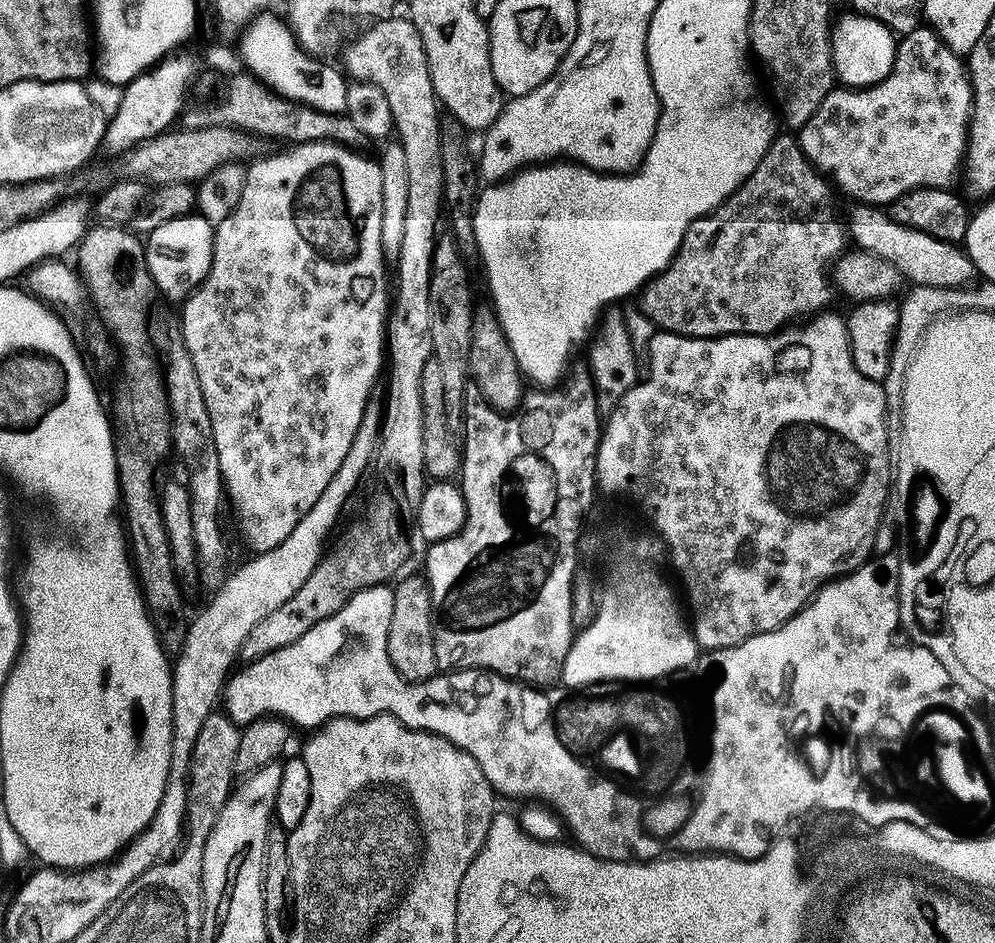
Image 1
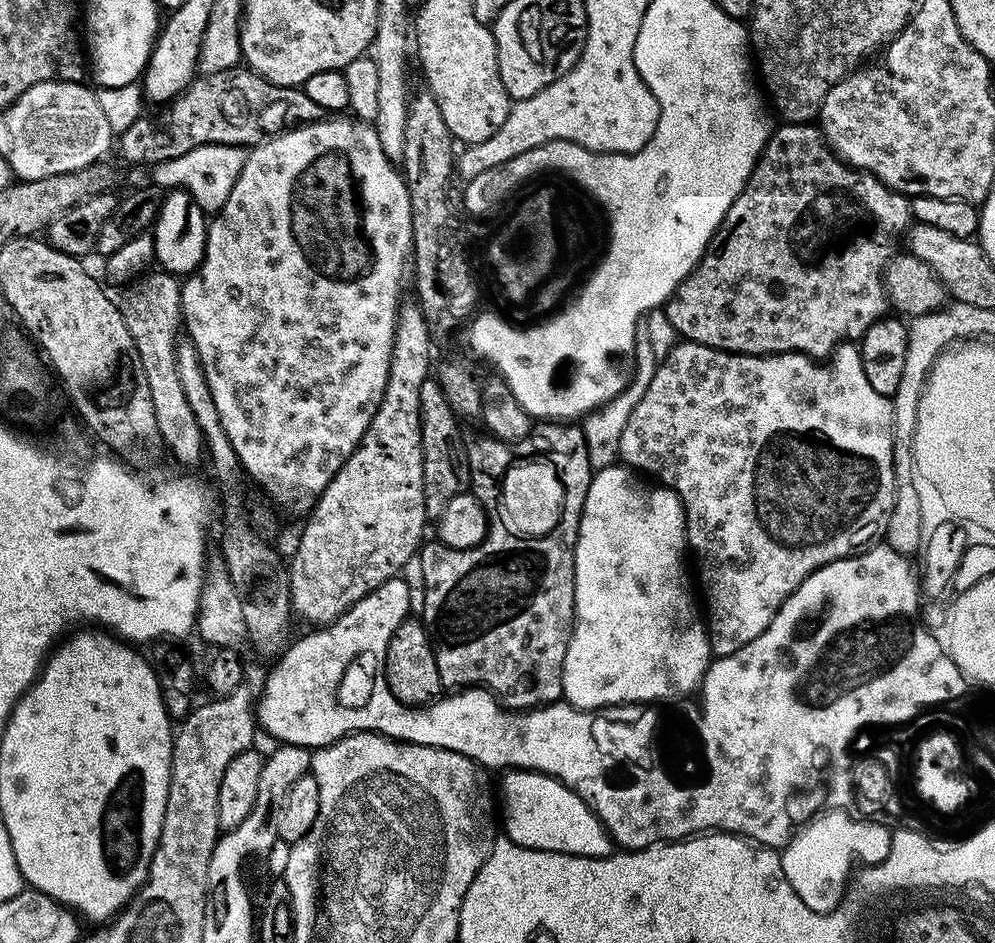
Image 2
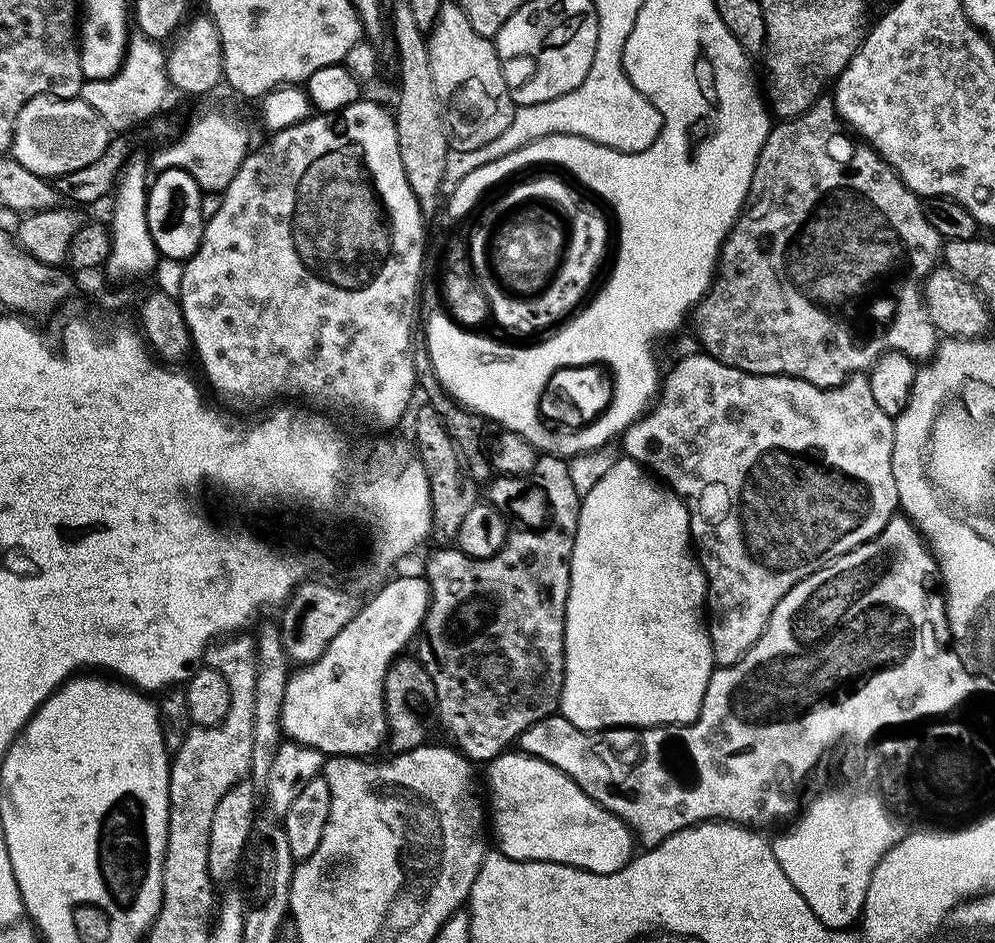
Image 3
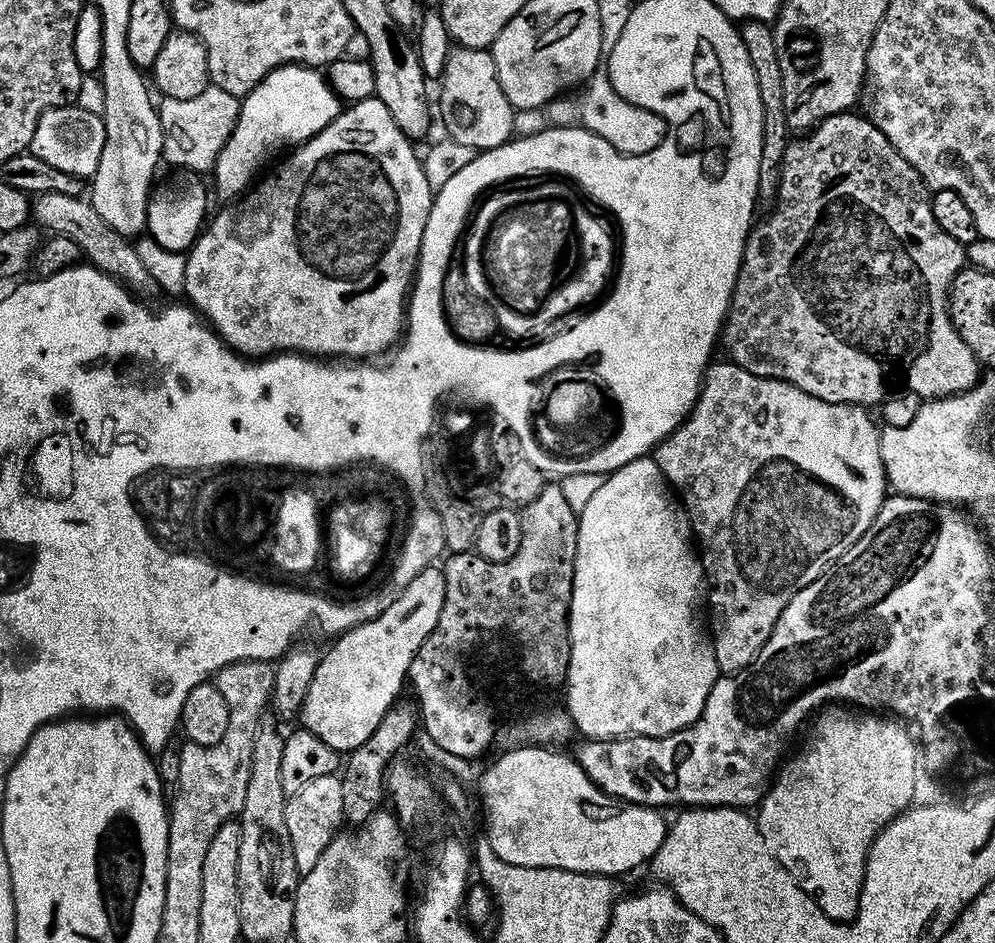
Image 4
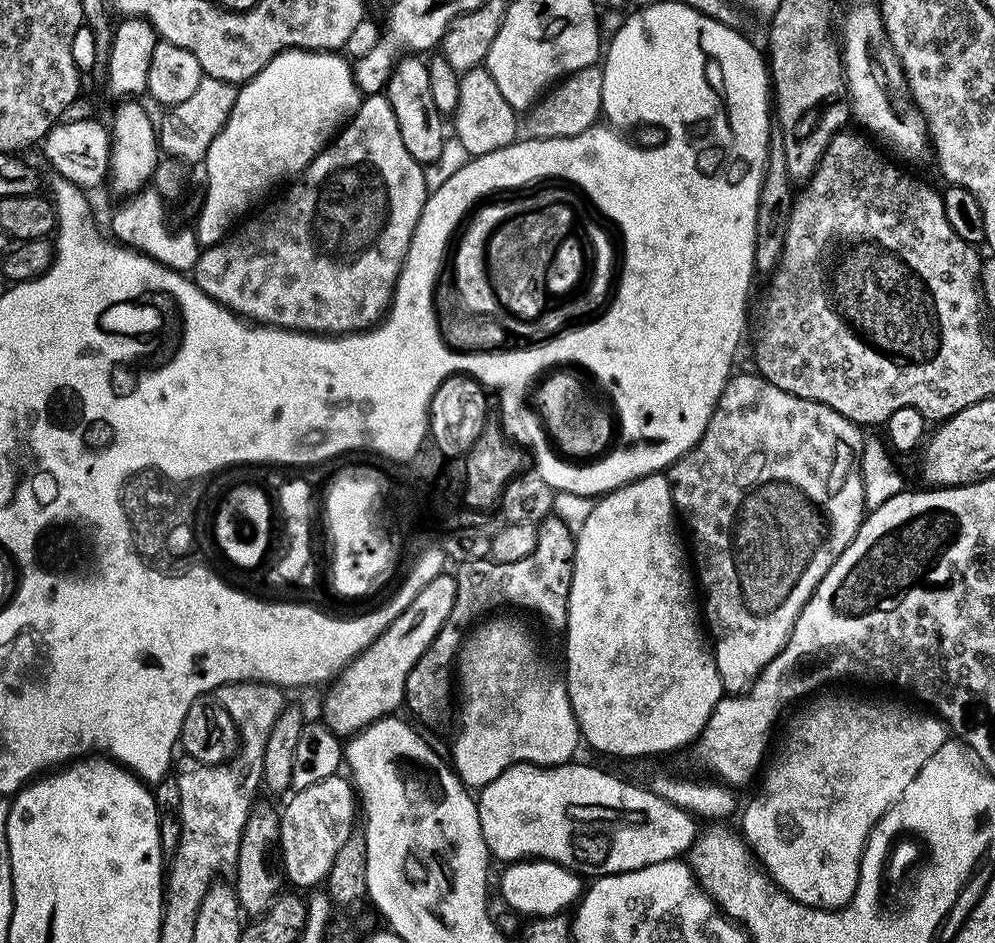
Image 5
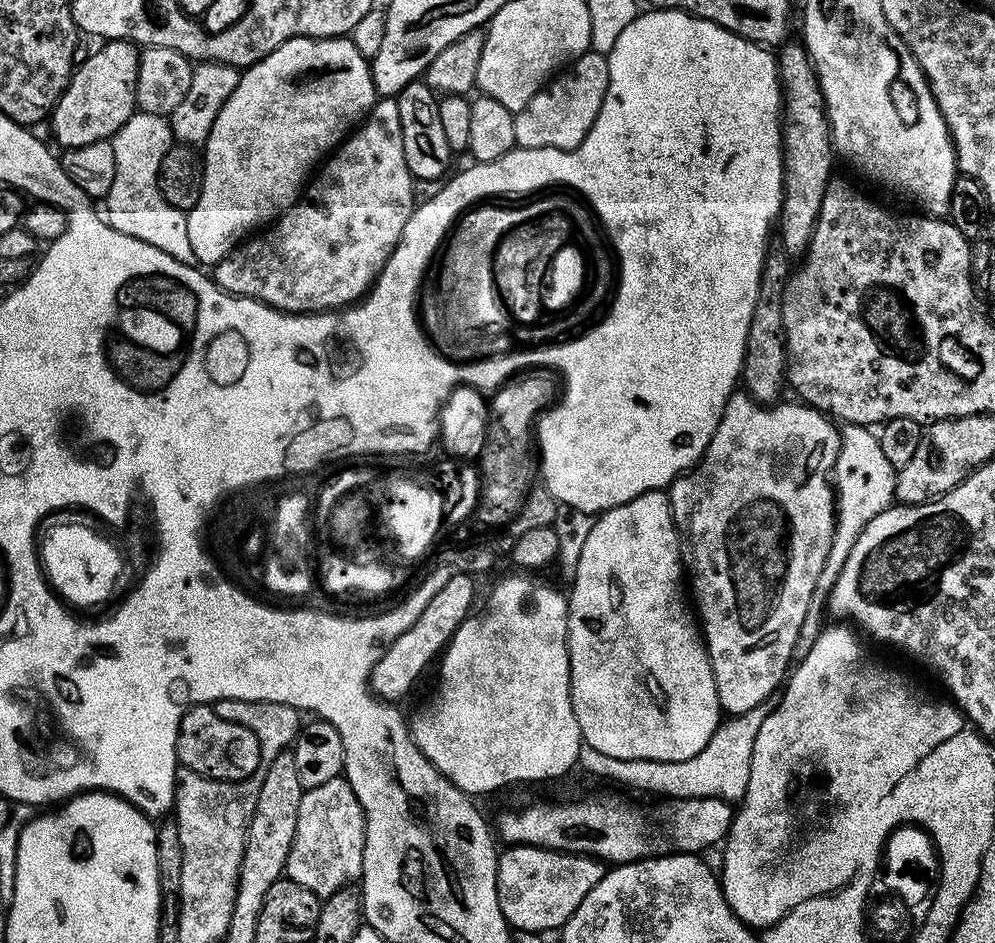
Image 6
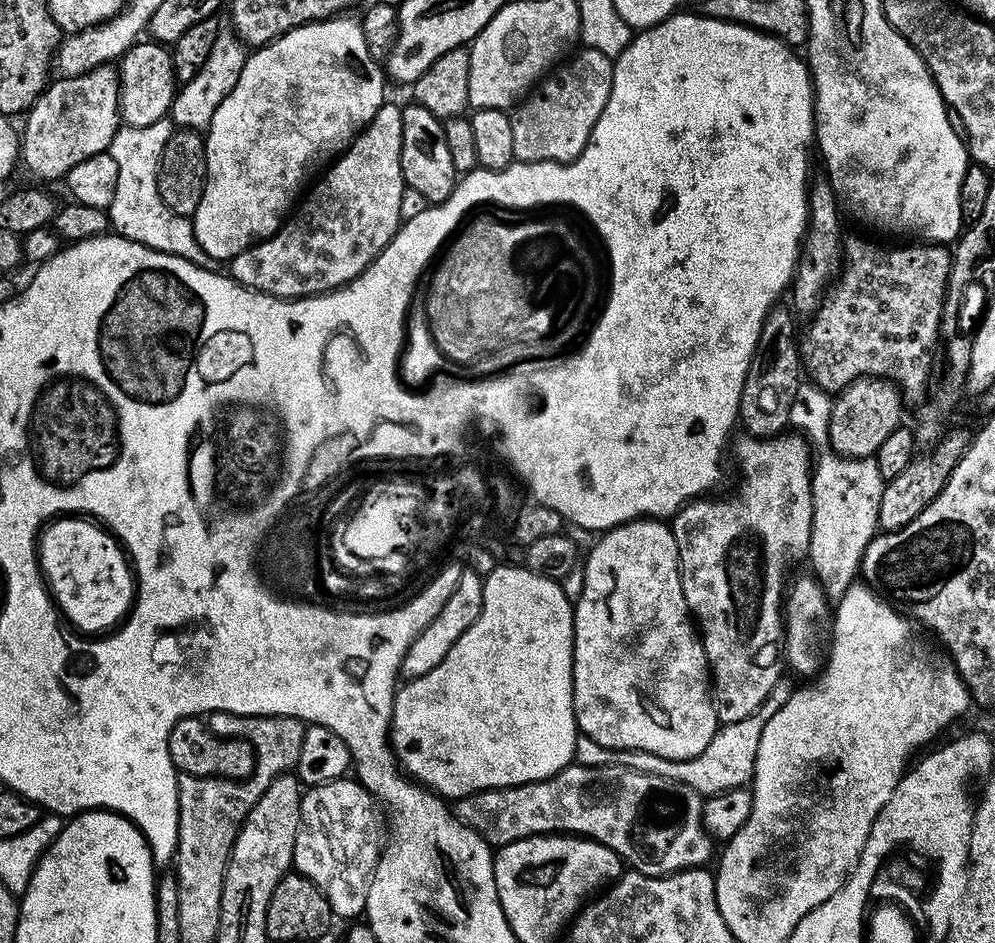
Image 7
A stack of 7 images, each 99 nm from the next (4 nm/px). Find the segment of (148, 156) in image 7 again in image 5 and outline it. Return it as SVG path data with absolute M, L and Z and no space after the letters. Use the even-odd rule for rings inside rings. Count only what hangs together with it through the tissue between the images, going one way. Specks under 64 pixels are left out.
M204 76L200 81L198 90L186 98L186 102L178 102L167 109L164 121L158 124L158 139L161 149L165 153L187 158L189 161L199 161L208 153L210 142L222 130L226 118L236 101L237 85L227 84L221 80L215 80ZM141 189L125 200L128 201L112 216L113 233L111 232L111 235L119 243L143 253L166 268L182 273L193 271L202 251L195 231L188 229L188 231L178 230L174 233L170 230L164 210L165 203L157 195L155 189Z

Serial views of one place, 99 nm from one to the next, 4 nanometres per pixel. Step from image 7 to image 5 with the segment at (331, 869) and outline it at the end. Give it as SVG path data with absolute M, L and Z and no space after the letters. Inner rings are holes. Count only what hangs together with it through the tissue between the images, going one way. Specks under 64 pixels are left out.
M337 774L314 782L314 786L295 789L288 798L288 805L280 812L280 859L284 862L284 875L289 885L312 890L327 881L338 850L342 850L346 838L357 827L358 797L351 779Z

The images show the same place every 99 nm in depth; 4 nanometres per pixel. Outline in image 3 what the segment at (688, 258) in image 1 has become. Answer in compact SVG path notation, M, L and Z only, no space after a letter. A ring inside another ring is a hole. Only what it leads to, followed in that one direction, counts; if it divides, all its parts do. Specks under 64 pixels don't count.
M820 98L800 117L781 119L769 127L768 137L754 166L748 199L744 201L739 218L720 248L711 288L690 313L690 328L692 324L704 347L701 349L726 366L759 376L793 376L819 388L837 388L849 376L871 369L877 358L885 356L887 352L905 352L911 360L924 362L936 351L938 333L924 305L922 285L933 268L937 267L941 256L942 238L938 230L926 222L921 197L904 185L900 175L872 147L849 135L831 99Z

